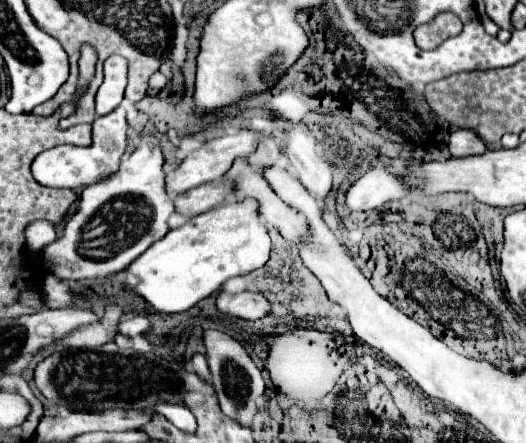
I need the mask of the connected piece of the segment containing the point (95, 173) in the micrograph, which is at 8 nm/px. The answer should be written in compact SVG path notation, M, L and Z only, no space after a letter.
M117 107L111 113L97 117L93 121L93 143L91 147L75 147L75 145L59 145L51 151L45 151L39 155L31 171L35 175L35 181L43 187L59 187L59 189L83 189L87 185L99 183L119 171L121 155L127 147L127 121L125 121L125 109Z

